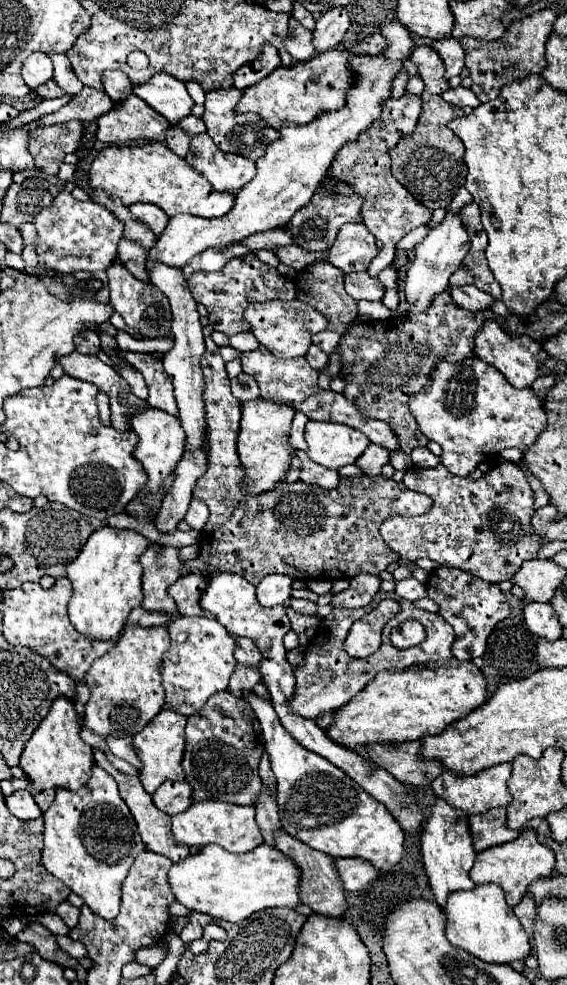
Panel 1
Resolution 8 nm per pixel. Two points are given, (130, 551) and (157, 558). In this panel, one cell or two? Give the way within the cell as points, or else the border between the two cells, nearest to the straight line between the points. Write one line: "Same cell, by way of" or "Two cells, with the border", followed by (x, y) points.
Two cells, with the border (141, 605), (144, 598), (144, 594), (142, 591), (143, 569), (139, 558), (142, 556), (142, 553), (146, 551), (148, 545), (150, 545), (151, 543)

